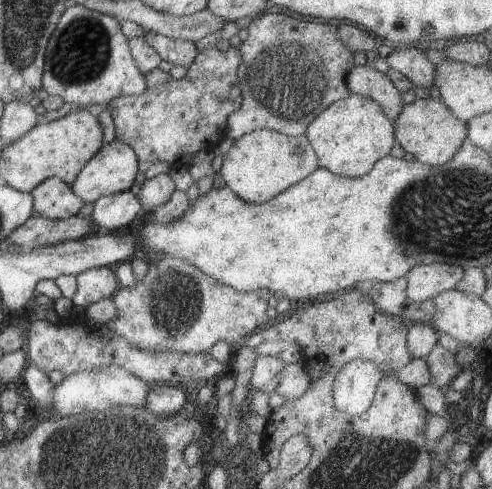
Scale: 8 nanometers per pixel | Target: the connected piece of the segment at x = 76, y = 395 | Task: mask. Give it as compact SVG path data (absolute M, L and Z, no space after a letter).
M117 366L76 371L67 374L52 387L52 408L50 411L63 417L79 415L88 411L106 410L112 405L144 408L145 394L148 394L149 390L148 384Z

